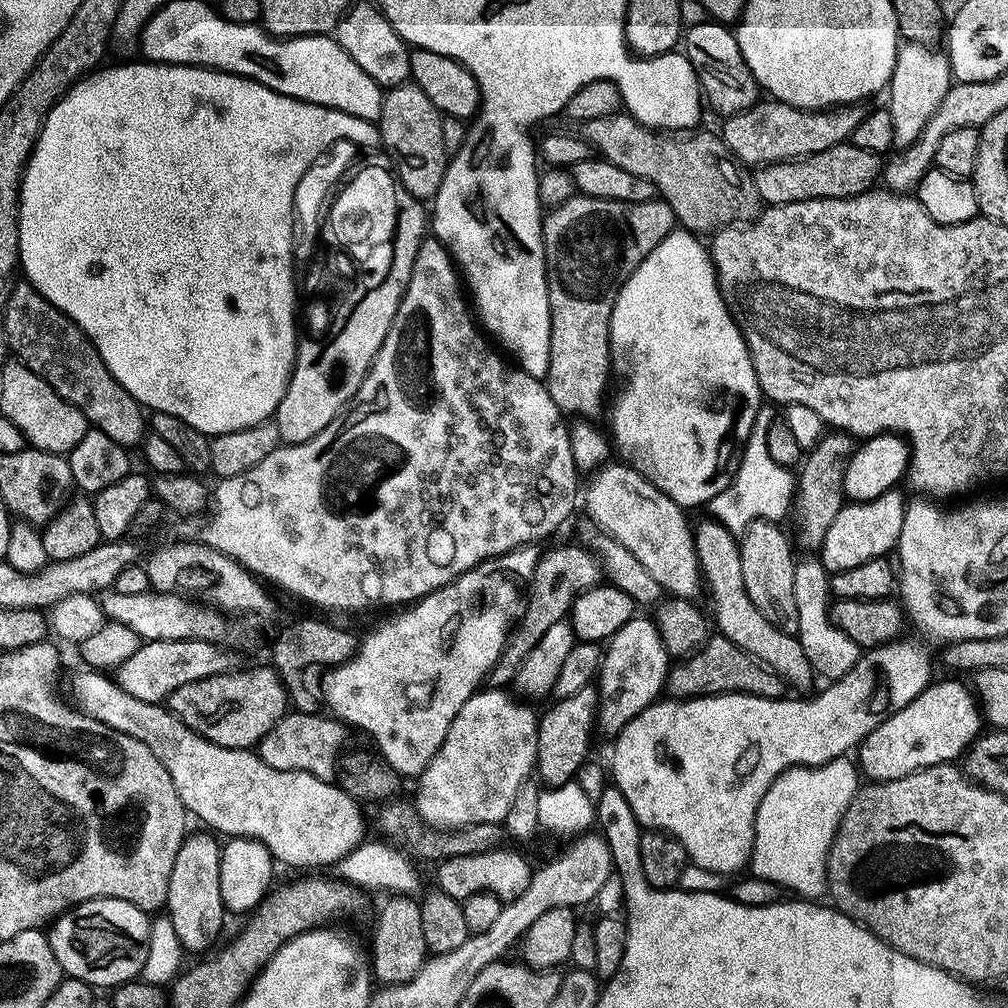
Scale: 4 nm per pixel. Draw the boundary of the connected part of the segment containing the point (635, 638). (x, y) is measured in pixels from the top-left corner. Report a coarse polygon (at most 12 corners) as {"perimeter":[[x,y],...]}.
{"perimeter":[[655,619],[612,635],[599,731],[619,736],[661,699],[670,657]]}

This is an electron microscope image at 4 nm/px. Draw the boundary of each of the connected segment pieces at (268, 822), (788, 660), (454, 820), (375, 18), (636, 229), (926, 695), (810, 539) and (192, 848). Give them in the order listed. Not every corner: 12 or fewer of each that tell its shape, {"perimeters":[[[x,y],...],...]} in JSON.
{"perimeters":[[[103,671],[84,715],[146,745],[185,813],[292,868],[365,839],[339,783],[218,746]],[[719,521],[695,525],[700,574],[719,635],[810,687],[799,636],[750,602],[737,537]],[[467,700],[420,773],[437,830],[500,824],[537,760],[537,713]],[[375,3],[334,39],[381,89],[410,77],[409,45]],[[577,194],[544,221],[550,398],[605,411],[612,302],[677,227]],[[938,680],[860,741],[869,781],[963,757],[973,689]],[[825,431],[795,481],[796,540],[819,551],[846,503],[853,437]],[[185,835],[166,915],[180,945],[207,953],[226,917],[222,844]]]}

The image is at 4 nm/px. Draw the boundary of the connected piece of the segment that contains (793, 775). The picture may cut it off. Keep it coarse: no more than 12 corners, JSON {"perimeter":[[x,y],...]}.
{"perimeter":[[848,758],[790,768],[756,815],[750,872],[800,898],[856,796]]}

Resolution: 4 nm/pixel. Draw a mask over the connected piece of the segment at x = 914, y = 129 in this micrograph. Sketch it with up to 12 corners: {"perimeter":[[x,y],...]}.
{"perimeter":[[899,45],[887,95],[897,145],[916,141],[954,83],[947,58]]}

